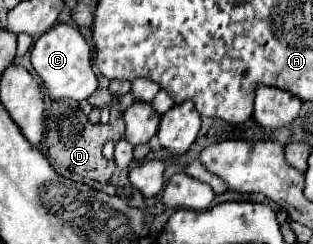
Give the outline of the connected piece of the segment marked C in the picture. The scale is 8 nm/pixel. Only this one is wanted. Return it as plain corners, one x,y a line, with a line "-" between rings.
57,24
49,32
39,36
31,50
31,64
53,100
67,98
81,102
87,100
97,88
97,76
91,64
91,48
83,34
71,24

